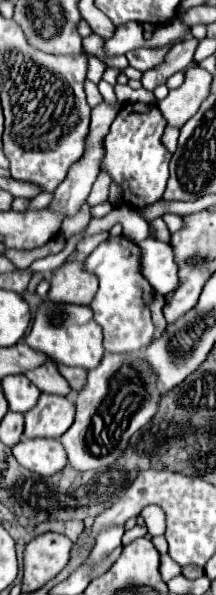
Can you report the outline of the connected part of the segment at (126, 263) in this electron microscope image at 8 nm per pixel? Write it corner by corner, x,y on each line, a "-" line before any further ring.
110,236
84,260
84,268
100,280
98,294
90,308
94,312
94,320
104,330
106,352
138,352
148,346
154,336
154,324
148,308
154,290
144,276
140,280
140,248
124,236

